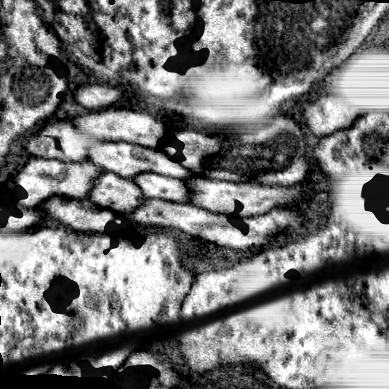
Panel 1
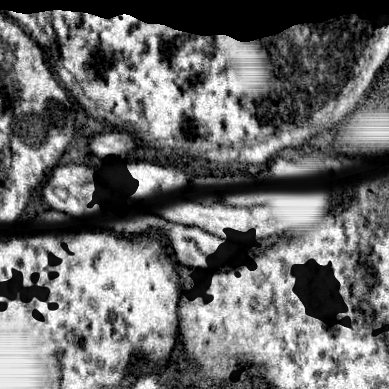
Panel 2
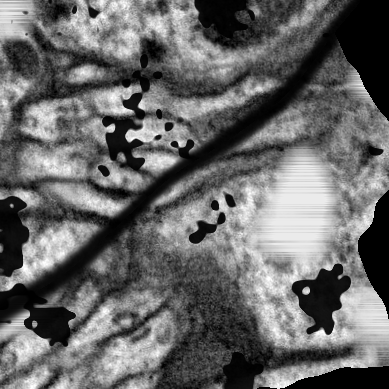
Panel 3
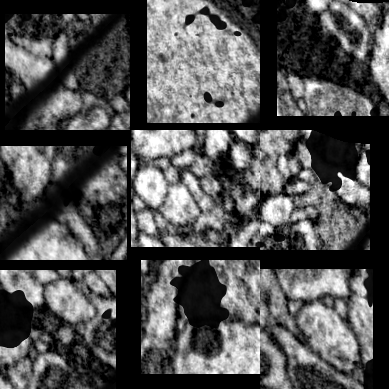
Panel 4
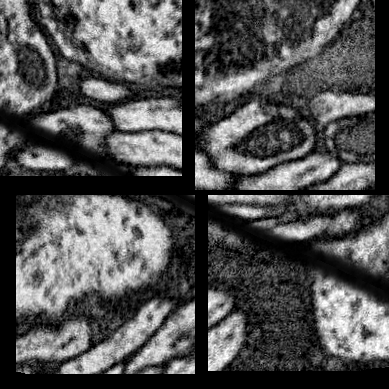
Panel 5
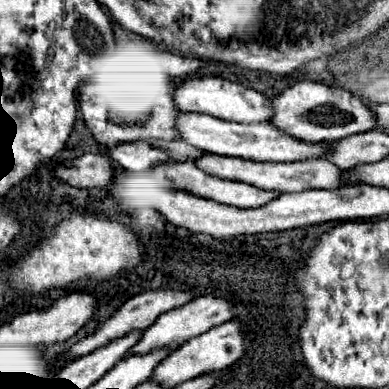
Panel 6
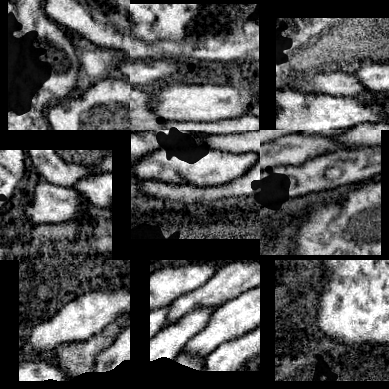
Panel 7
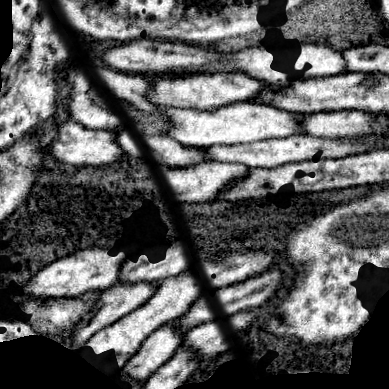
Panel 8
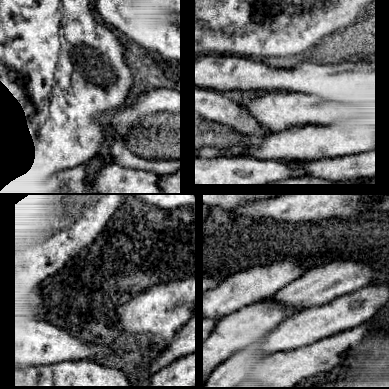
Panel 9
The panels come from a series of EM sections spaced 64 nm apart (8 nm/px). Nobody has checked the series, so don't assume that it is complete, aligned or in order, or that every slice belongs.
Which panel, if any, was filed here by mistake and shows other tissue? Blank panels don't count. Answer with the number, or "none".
4

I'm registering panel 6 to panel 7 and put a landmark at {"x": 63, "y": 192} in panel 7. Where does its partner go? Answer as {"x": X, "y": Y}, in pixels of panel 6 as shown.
{"x": 113, "y": 160}

